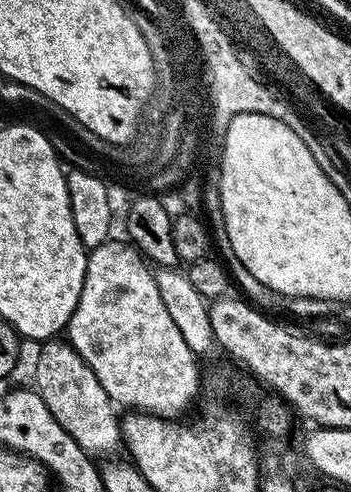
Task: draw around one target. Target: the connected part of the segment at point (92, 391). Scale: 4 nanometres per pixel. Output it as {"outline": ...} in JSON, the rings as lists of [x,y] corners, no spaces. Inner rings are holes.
{"outline":[[[68,339],[47,340],[38,348],[41,349],[37,352],[32,383],[43,398],[47,410],[55,414],[55,422],[59,422],[59,426],[63,426],[63,430],[67,430],[67,434],[75,438],[77,445],[94,458],[109,458],[120,453],[123,441],[118,409],[107,390],[103,390],[99,378],[95,378],[91,366],[83,362],[83,358],[71,347]]]}

